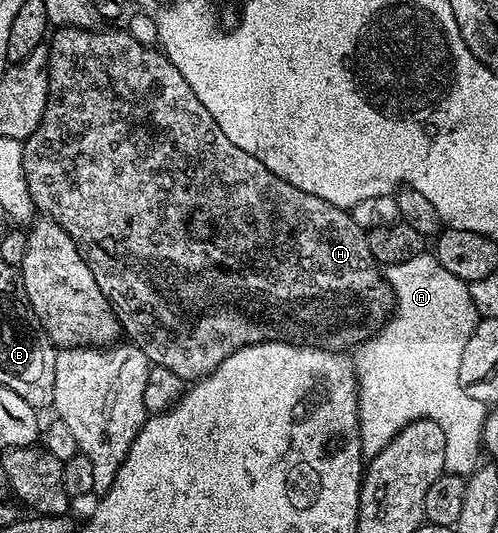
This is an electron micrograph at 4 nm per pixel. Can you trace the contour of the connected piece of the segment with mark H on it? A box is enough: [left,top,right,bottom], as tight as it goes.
[22,25,394,381]

